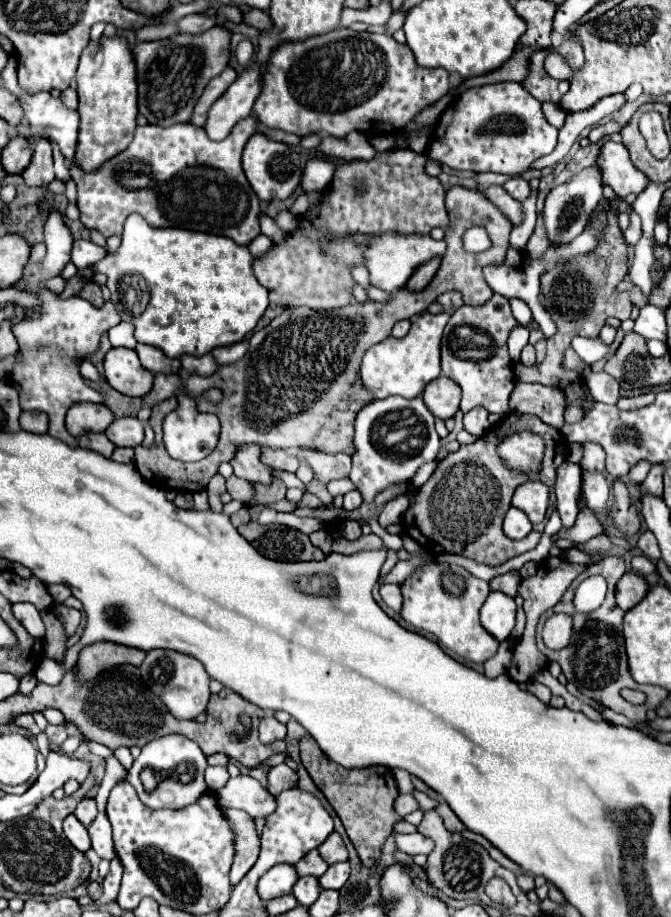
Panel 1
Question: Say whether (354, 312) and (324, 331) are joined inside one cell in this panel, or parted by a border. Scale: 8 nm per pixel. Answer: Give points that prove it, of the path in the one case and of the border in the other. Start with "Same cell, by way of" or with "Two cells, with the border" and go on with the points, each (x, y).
Same cell, by way of (335, 313)

